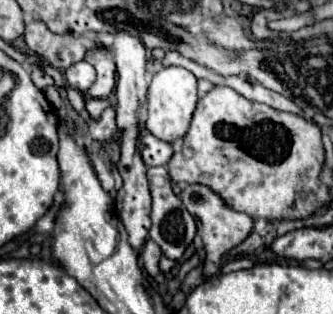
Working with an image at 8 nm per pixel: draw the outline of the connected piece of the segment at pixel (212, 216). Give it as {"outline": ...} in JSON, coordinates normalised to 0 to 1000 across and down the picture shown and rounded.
{"outline":[[[562,589],[538,627],[544,627],[544,640],[556,646],[562,672],[568,672],[568,678],[586,691],[586,704],[598,710],[592,748],[610,761],[616,799],[622,799],[622,768],[628,768],[628,799],[622,799],[616,844],[610,844],[610,876],[616,876],[616,889],[628,889],[628,882],[640,882],[640,876],[658,863],[664,812],[676,812],[688,793],[712,787],[736,755],[748,755],[748,742],[760,736],[766,704],[760,704],[760,691],[694,666],[694,659],[688,659],[634,596],[622,596],[622,589]]]}

